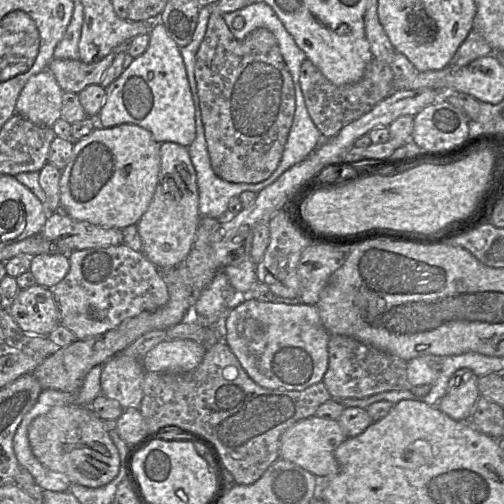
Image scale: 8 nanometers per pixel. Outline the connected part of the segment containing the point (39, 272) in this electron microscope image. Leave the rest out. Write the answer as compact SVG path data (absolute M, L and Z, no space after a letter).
M48 253L33 256L29 271L36 284L52 288L66 276L69 269L68 253Z

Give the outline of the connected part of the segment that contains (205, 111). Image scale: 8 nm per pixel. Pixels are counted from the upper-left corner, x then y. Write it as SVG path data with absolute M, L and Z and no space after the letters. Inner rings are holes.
M215 8L196 54L195 78L214 173L231 183L257 184L276 170L296 106L293 78L274 34L257 28L238 40Z

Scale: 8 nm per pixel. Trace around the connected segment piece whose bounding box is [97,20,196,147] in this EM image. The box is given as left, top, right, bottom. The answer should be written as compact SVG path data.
M159 20L149 32L146 51L107 86L103 105L97 115L101 127L123 123L136 124L150 131L158 143L174 142L189 147L196 137L195 106L181 48Z

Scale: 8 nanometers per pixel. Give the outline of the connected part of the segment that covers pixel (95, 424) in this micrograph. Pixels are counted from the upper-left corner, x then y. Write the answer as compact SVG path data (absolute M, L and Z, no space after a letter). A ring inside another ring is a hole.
M78 404L53 407L30 424L28 438L35 457L47 468L66 475L72 484L97 488L110 483L120 469L120 456L109 432L90 408Z

